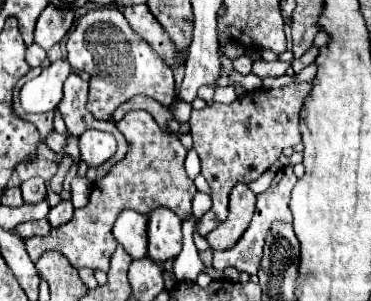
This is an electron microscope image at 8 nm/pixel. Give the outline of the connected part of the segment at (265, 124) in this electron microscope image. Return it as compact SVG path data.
M313 81L291 83L279 89L259 89L243 93L233 103L213 103L191 113L193 149L201 159L201 173L211 185L211 209L199 219L197 233L207 235L227 219L229 193L235 183L251 183L261 177L287 147L301 143L299 113L305 97L313 89Z

